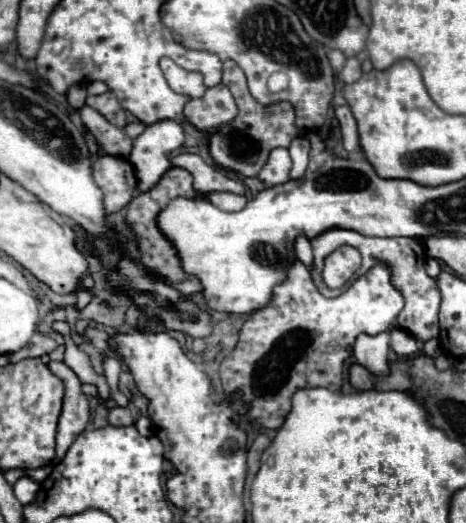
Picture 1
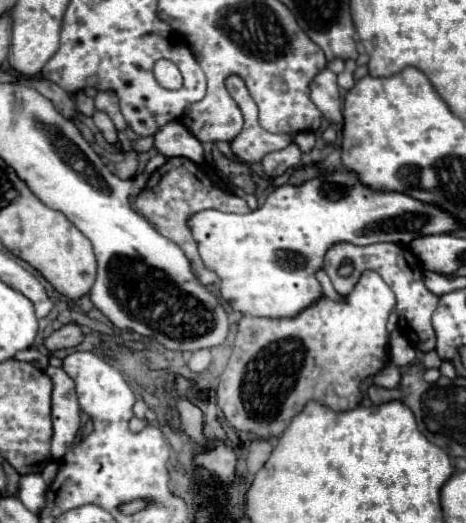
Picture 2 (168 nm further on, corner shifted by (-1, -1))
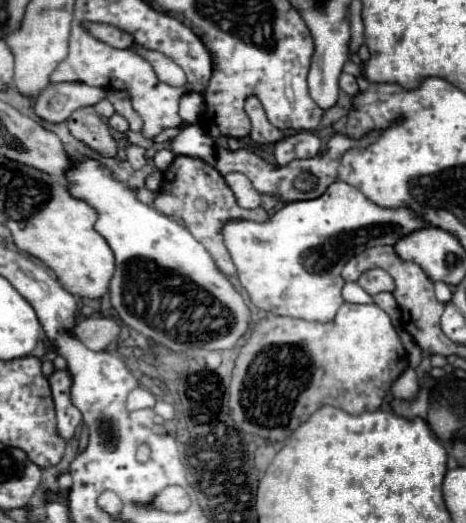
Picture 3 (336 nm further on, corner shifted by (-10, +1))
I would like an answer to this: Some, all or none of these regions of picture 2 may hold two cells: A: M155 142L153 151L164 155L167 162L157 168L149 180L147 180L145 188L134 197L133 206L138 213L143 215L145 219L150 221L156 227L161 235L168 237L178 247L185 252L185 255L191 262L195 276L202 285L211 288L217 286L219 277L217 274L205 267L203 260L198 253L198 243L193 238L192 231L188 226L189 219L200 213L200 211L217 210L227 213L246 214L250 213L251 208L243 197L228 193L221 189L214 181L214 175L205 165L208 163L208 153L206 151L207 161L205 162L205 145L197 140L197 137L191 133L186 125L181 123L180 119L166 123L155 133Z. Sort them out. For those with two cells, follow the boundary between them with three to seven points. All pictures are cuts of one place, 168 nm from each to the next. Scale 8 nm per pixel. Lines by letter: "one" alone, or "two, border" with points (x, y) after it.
A: two, border (167, 158), (184, 156), (204, 165)

